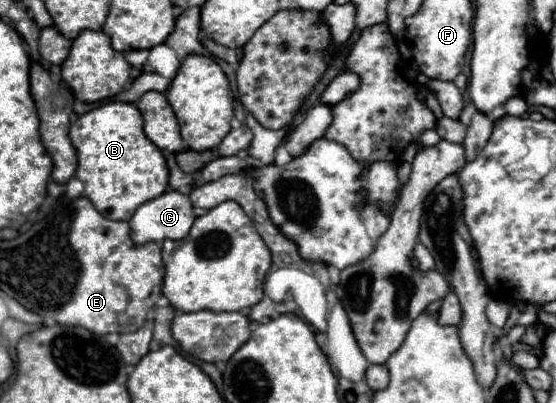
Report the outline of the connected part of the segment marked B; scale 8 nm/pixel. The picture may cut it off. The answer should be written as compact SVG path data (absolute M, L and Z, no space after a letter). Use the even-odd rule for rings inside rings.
M107 102L78 116L70 126L70 140L78 150L76 178L84 182L84 196L110 220L130 220L142 202L158 198L168 188L166 160L146 138L136 104Z

